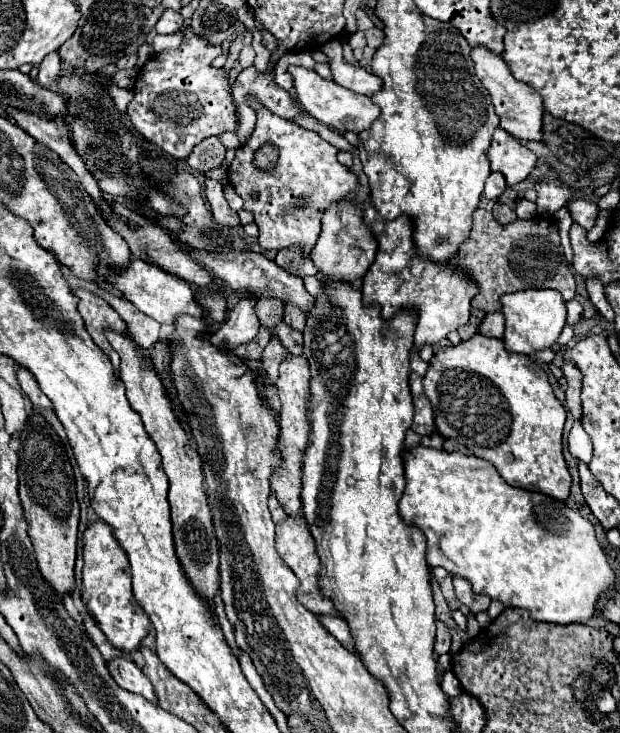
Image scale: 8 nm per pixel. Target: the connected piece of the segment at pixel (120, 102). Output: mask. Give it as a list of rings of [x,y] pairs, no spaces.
[[[110,84],[108,88],[110,88],[110,90],[108,90],[108,94],[114,98],[114,102],[116,102],[118,110],[124,114],[124,112],[126,112],[126,108],[128,108],[128,104],[130,104],[130,100],[132,100],[132,92],[130,92],[130,90],[122,90],[122,88],[114,86],[114,84]]]

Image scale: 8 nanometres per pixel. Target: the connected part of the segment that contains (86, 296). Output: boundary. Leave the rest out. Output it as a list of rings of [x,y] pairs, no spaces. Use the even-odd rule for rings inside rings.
[[[78,288],[78,290],[72,290],[72,294],[76,294],[78,300],[80,300],[80,302],[78,302],[78,312],[80,312],[80,316],[84,318],[84,324],[86,324],[88,334],[90,334],[92,340],[102,348],[102,352],[110,356],[110,360],[112,360],[112,364],[114,364],[114,370],[118,372],[120,358],[118,358],[118,354],[114,352],[114,348],[110,346],[110,342],[106,340],[104,330],[106,330],[106,328],[112,328],[112,330],[116,330],[116,332],[126,334],[126,324],[122,322],[122,318],[118,316],[118,312],[116,312],[106,300],[94,296],[92,292]]]

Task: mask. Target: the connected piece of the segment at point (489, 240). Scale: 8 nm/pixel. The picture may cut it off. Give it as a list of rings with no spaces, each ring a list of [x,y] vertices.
[[[478,208],[472,216],[470,236],[466,242],[462,242],[458,254],[452,258],[452,264],[468,270],[468,274],[474,276],[480,292],[474,296],[472,306],[484,312],[498,312],[502,294],[526,288],[558,290],[564,302],[576,296],[576,282],[564,258],[558,226],[552,218],[516,218],[512,224],[502,226],[492,218],[490,212]]]

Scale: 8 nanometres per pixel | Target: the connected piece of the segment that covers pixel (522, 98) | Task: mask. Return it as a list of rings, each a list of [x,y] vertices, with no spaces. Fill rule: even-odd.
[[[474,48],[472,50],[472,60],[476,64],[476,76],[480,78],[482,86],[488,90],[494,110],[500,116],[500,128],[506,130],[508,134],[512,134],[516,140],[534,140],[534,142],[542,142],[542,114],[544,114],[544,106],[542,106],[542,98],[524,82],[516,80],[512,76],[512,72],[508,70],[506,62],[496,56],[490,50],[484,48]]]

